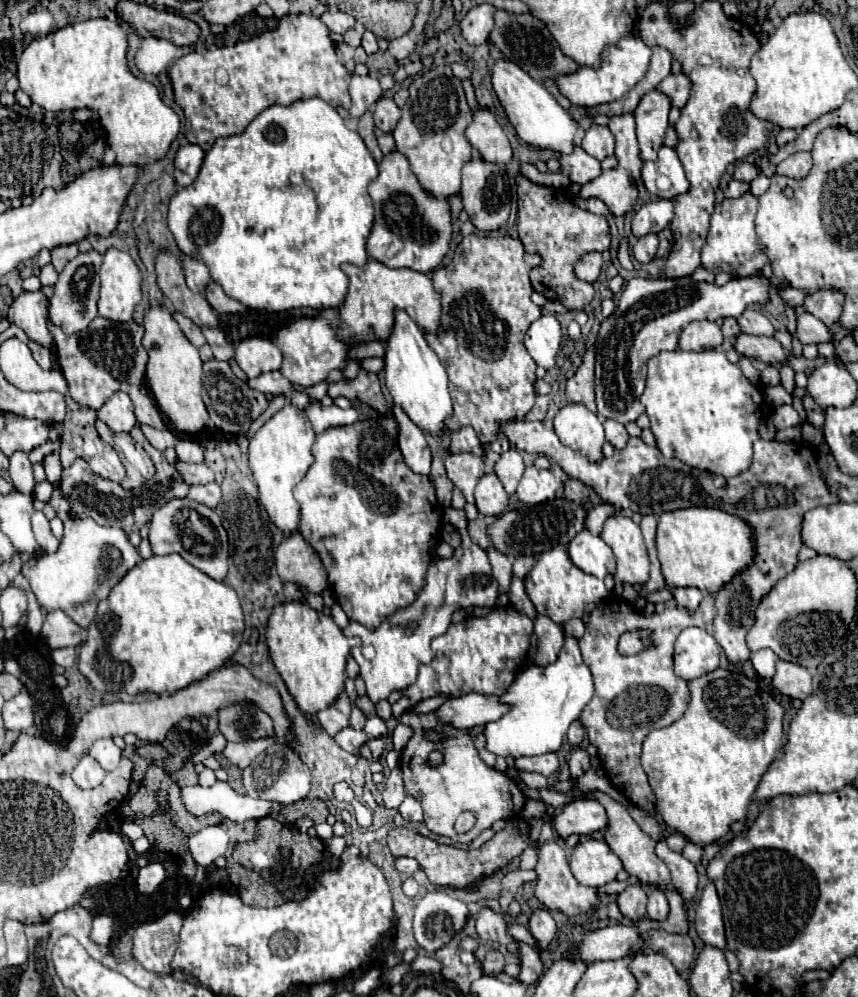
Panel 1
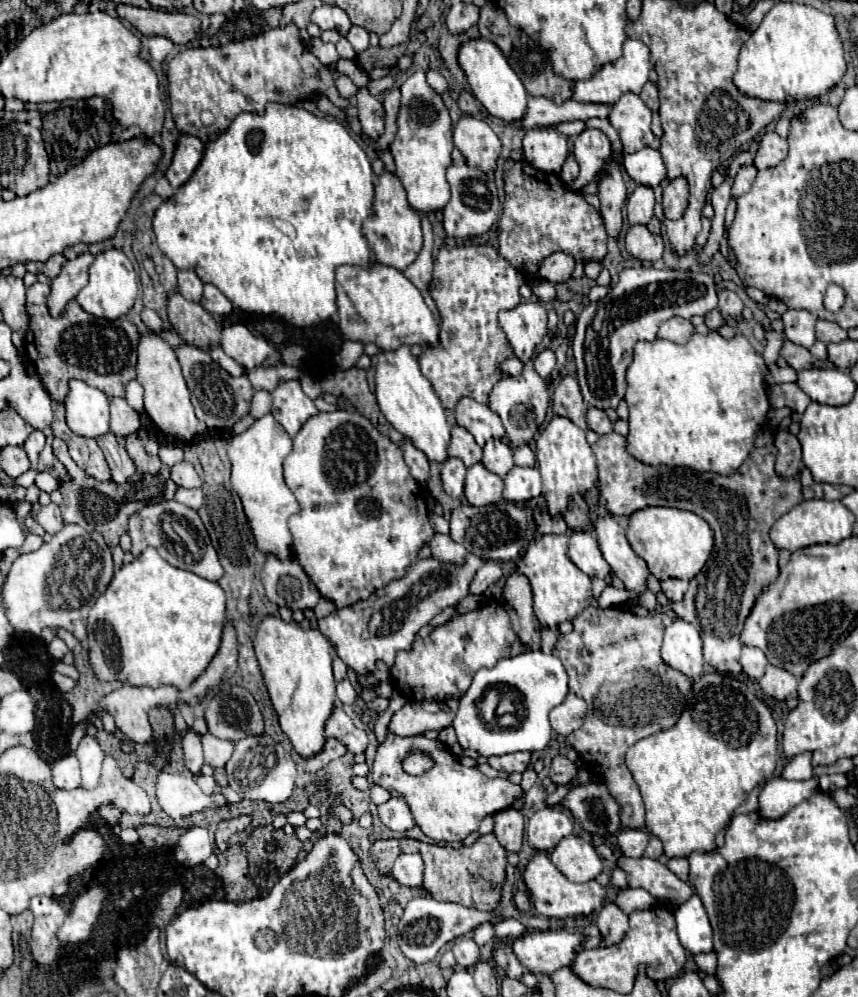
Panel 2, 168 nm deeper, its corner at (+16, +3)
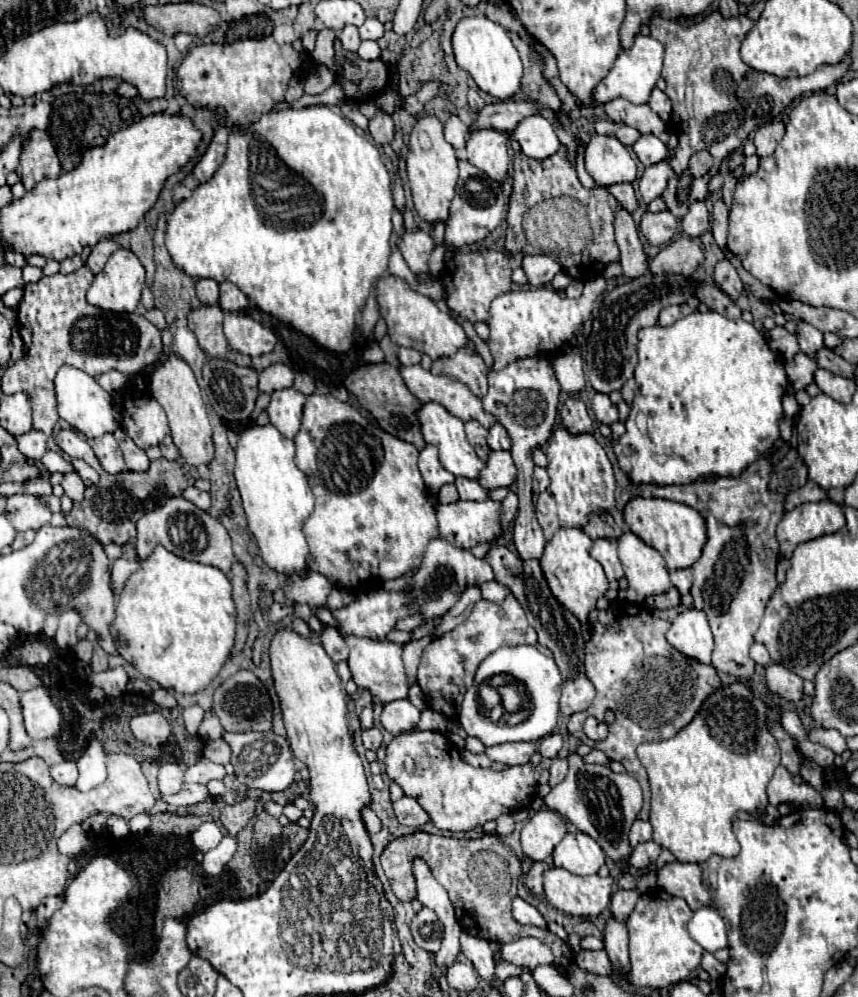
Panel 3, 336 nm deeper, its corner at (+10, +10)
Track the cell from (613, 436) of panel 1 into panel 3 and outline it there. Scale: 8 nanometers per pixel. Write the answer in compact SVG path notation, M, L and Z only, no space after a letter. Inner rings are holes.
M596 393L594 399L592 399L592 413L596 417L598 423L614 423L618 421L618 409L616 405L608 399L608 395L602 395L602 393Z

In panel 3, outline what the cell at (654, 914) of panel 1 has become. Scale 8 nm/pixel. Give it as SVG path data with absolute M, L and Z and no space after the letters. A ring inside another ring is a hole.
M620 889L612 895L612 903L610 903L610 911L614 917L618 917L620 921L624 921L632 909L634 909L634 903L638 901L640 897L640 891L632 889L632 891L626 891L626 889Z

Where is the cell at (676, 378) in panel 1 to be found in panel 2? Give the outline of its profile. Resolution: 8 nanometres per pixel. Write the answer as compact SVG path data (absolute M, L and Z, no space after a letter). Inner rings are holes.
M710 330L708 334L694 332L686 344L674 344L662 338L636 342L634 358L626 372L626 402L630 406L626 450L648 466L684 466L696 472L730 476L754 450L756 434L764 426L766 414L770 412L766 374L768 366L764 358L754 350L744 334L724 338L716 330Z

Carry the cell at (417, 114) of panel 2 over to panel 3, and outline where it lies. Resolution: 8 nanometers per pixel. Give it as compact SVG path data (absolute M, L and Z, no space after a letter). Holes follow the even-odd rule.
M420 115L416 125L410 131L410 143L406 151L406 167L408 167L408 183L412 189L412 199L418 215L424 221L446 221L448 207L454 197L454 187L458 181L458 159L454 155L452 145L442 135L442 123L436 115Z

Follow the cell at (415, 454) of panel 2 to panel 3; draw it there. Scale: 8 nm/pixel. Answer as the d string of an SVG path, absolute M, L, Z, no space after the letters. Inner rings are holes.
M426 445L420 451L418 469L420 469L420 473L424 477L424 483L426 483L426 487L428 487L428 491L432 495L436 495L442 485L454 481L454 475L440 465L440 461L438 461L438 449L434 445Z

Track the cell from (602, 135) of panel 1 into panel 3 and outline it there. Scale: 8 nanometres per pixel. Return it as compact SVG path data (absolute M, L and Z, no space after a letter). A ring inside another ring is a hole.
M590 135L590 143L584 147L586 171L592 175L596 185L606 187L612 183L636 179L636 163L628 149L612 135Z

